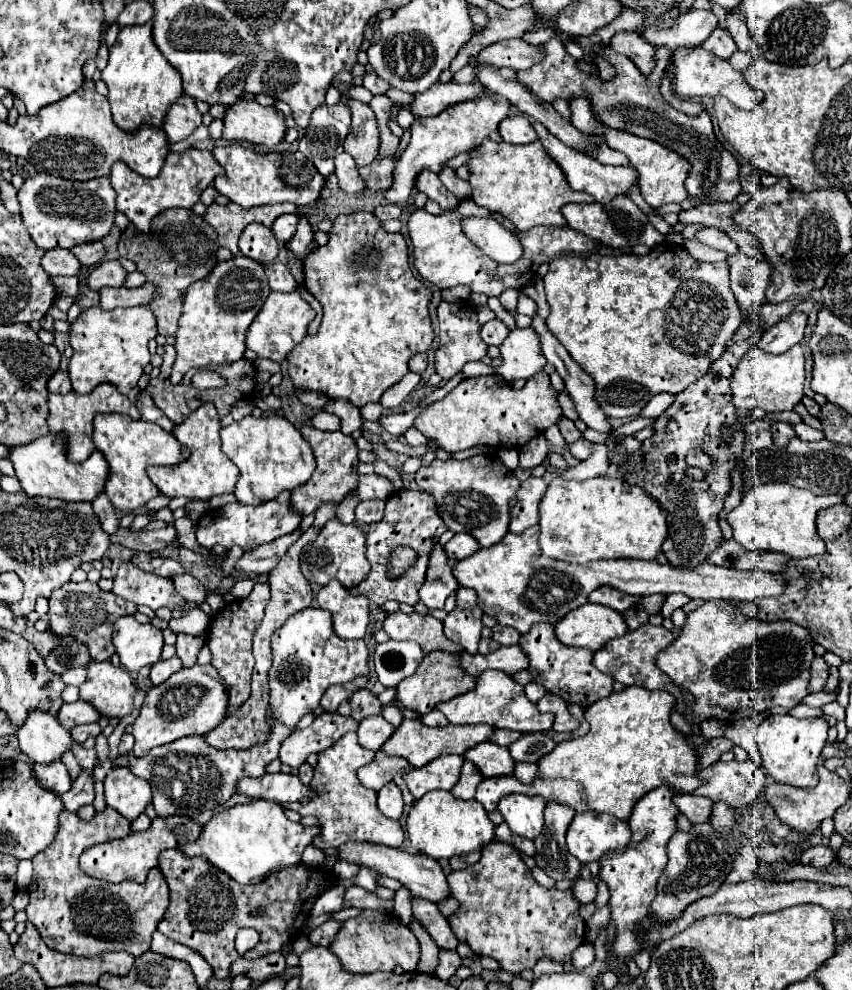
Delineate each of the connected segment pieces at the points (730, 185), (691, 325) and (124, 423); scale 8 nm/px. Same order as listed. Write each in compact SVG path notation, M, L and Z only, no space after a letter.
M554 35L550 41L542 43L542 49L546 51L546 57L542 63L516 73L518 81L528 85L540 99L550 103L556 97L572 99L574 95L586 95L592 101L594 115L606 127L624 129L624 131L630 131L640 137L648 137L648 139L658 141L664 147L680 153L684 159L688 159L692 163L692 169L686 179L686 191L690 197L706 199L708 203L730 203L742 191L740 181L738 181L740 165L722 147L722 143L718 143L718 139L712 131L710 115L702 113L700 117L688 117L684 113L678 113L660 95L660 89L658 89L660 79L666 69L666 63L670 61L670 51L666 47L656 49L656 67L650 77L644 77L628 57L624 57L612 49L612 65L616 67L618 73L622 73L622 75L616 75L612 81L602 81L598 75L582 73L576 67L576 61L566 53L560 35Z
M662 243L658 247L654 247L648 255L644 257L636 257L636 255L600 255L592 254L587 258L576 255L564 255L564 257L554 257L550 261L550 271L544 277L544 285L546 285L546 299L550 305L550 315L546 319L548 329L552 331L552 335L566 347L566 351L570 353L570 357L596 381L596 401L600 403L602 411L606 413L606 417L638 417L638 413L644 409L644 405L658 393L680 393L682 389L686 389L690 383L694 383L696 379L700 379L702 375L706 375L706 371L710 371L710 365L726 351L726 339L732 339L734 331L738 331L740 323L742 323L742 313L740 307L734 299L734 293L730 289L730 279L728 279L728 263L700 263L696 259L692 259L680 245L668 245Z
M120 413L96 415L94 419L94 445L104 453L110 473L104 485L104 493L110 497L112 505L124 513L130 513L142 505L146 505L152 497L160 495L156 485L146 475L148 465L178 465L188 457L188 449L178 443L172 433L166 433L156 423L134 421Z

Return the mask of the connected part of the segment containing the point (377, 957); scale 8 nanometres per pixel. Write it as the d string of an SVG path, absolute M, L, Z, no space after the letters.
M362 911L358 917L344 921L342 929L334 937L330 951L340 957L344 969L352 973L374 973L392 971L396 965L406 967L406 971L416 971L420 961L420 945L414 933L394 915L380 911Z

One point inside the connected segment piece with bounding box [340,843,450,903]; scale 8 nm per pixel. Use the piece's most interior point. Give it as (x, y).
(423, 876)

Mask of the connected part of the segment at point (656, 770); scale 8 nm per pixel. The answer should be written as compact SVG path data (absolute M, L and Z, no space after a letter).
M624 687L620 693L612 693L586 709L586 721L590 723L590 731L584 737L562 741L554 747L552 753L538 761L538 775L534 783L524 785L516 777L498 777L498 779L484 779L478 785L476 801L484 805L488 813L492 813L498 801L510 793L524 793L524 795L542 795L546 801L554 799L572 807L578 813L584 811L598 811L610 813L622 821L626 821L632 813L634 803L644 797L648 791L668 785L678 793L692 793L702 779L698 779L698 747L706 745L708 741L696 733L682 733L670 723L670 713L676 705L676 699L666 691L648 691L642 687Z

